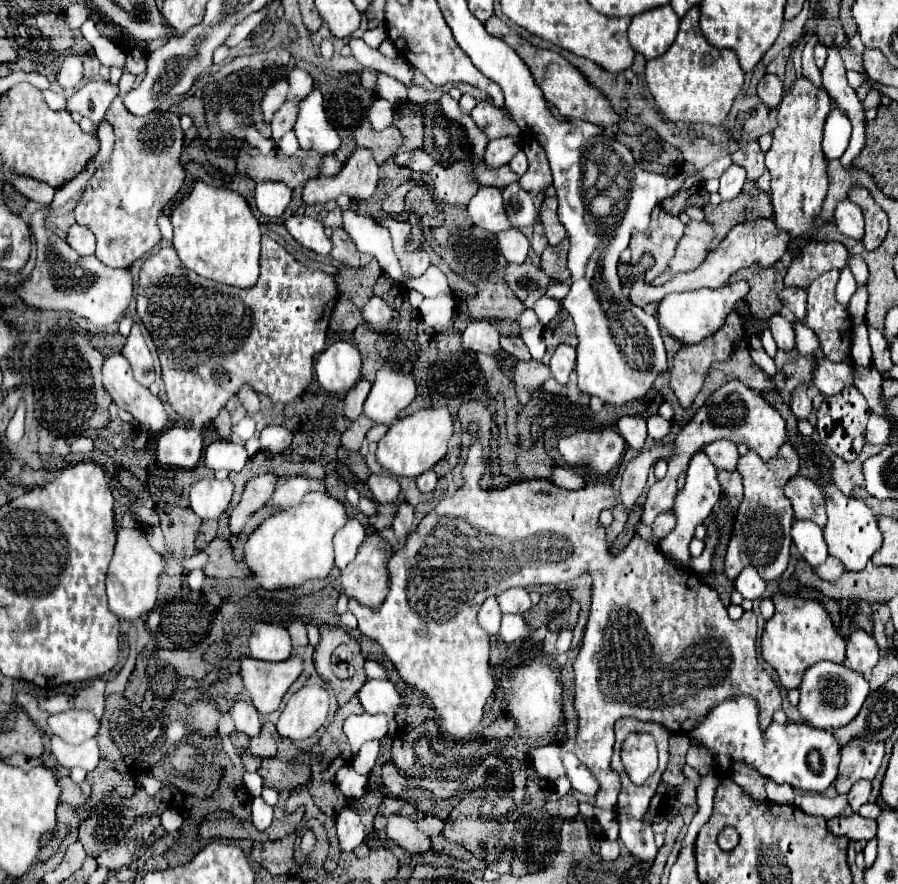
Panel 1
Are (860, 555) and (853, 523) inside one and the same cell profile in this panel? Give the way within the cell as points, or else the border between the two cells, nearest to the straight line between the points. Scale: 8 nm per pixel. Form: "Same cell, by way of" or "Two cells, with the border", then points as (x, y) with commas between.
Same cell, by way of (857, 539)

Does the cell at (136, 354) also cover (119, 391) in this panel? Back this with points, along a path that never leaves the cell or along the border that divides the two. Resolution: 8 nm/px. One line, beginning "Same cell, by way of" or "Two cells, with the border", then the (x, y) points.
Two cells, with the border (120, 353), (132, 366), (136, 381), (140, 385), (149, 388)

